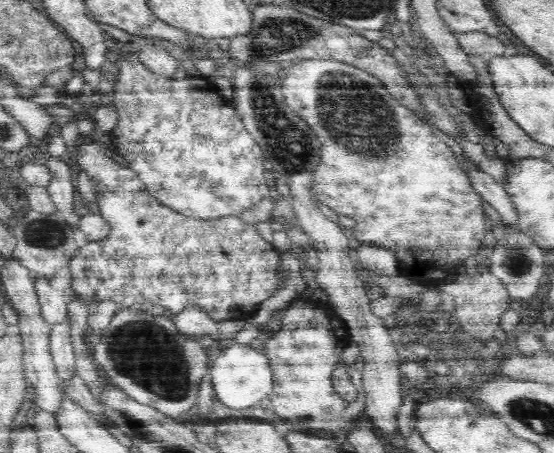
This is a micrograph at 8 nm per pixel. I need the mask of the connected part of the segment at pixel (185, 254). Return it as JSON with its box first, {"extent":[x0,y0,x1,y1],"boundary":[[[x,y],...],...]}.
{"extent":[69,140,280,324],"boundary":[[[88,140],[84,144],[76,148],[78,152],[79,166],[88,176],[90,176],[93,184],[95,185],[95,191],[97,192],[96,204],[99,206],[100,214],[110,223],[110,230],[108,240],[104,241],[90,241],[81,249],[78,249],[73,257],[70,259],[70,282],[69,293],[75,296],[79,296],[83,302],[86,302],[91,306],[90,302],[98,300],[104,302],[104,300],[113,300],[119,305],[132,306],[134,304],[144,304],[144,302],[150,302],[150,304],[156,304],[156,306],[162,306],[166,308],[168,312],[173,316],[174,314],[180,314],[182,310],[189,306],[198,304],[199,308],[204,309],[210,315],[212,320],[220,321],[234,321],[238,324],[242,324],[245,320],[249,319],[253,314],[257,313],[258,307],[261,302],[264,302],[267,298],[270,298],[278,292],[278,281],[280,277],[276,274],[276,268],[278,268],[278,254],[276,254],[276,248],[272,250],[272,244],[268,244],[268,241],[262,239],[262,236],[258,233],[254,226],[250,226],[244,221],[240,220],[240,215],[223,215],[220,218],[212,219],[198,219],[190,218],[189,215],[184,215],[180,211],[176,211],[173,207],[166,206],[165,203],[160,203],[157,198],[154,198],[145,189],[145,183],[142,179],[132,170],[130,167],[120,166],[116,163],[110,155],[104,155],[106,146],[96,140]]]}

